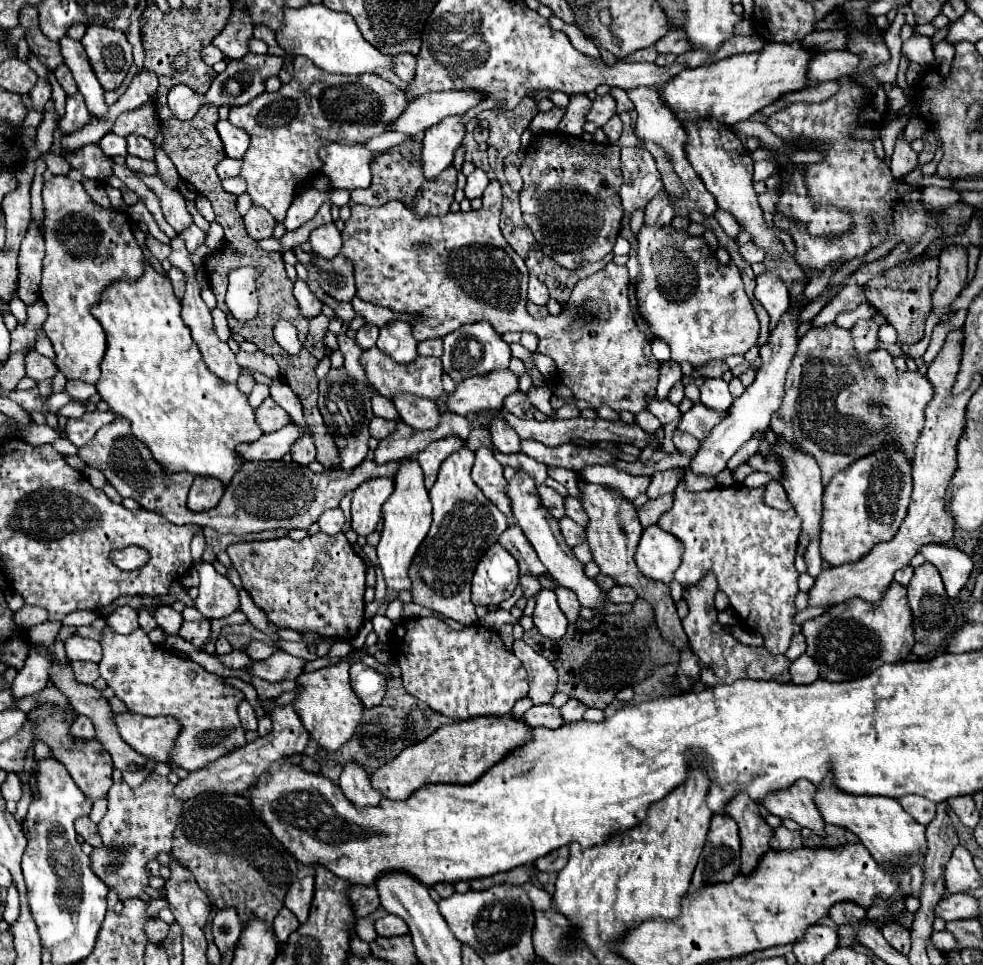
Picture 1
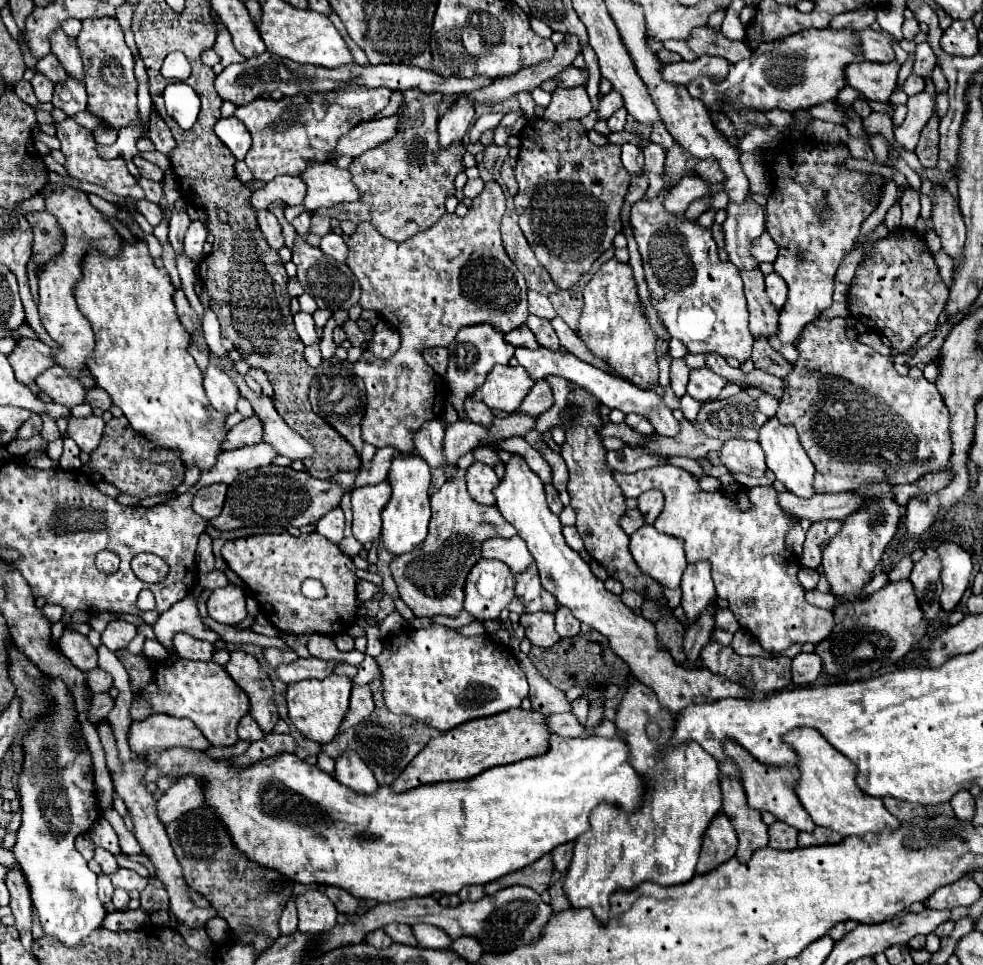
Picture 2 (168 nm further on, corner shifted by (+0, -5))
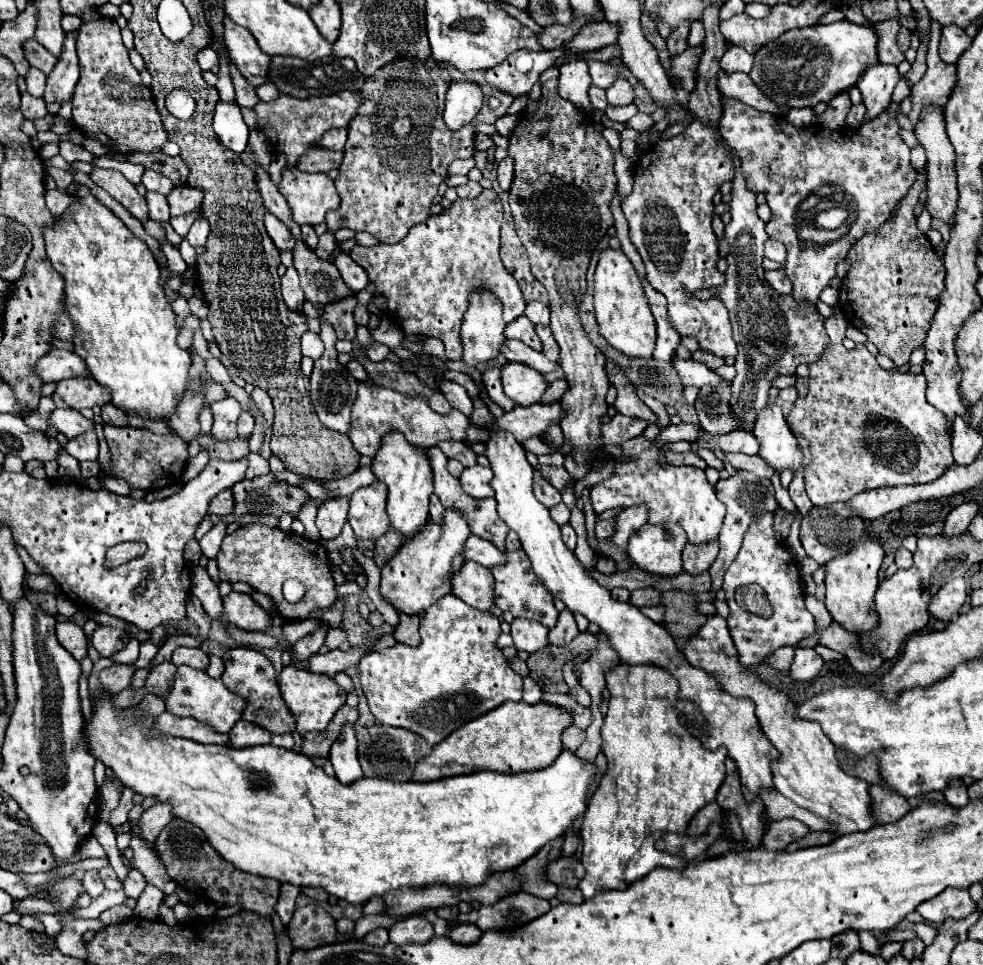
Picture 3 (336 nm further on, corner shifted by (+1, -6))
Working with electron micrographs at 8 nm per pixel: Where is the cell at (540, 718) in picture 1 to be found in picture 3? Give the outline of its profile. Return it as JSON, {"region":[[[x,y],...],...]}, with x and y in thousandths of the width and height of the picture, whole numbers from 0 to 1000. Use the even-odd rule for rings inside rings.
{"region":[[[581,751],[581,753],[577,753],[573,758],[573,772],[579,778],[587,778],[587,774],[593,770],[593,766],[595,766],[595,758],[589,755],[589,753],[585,753],[585,751]]]}

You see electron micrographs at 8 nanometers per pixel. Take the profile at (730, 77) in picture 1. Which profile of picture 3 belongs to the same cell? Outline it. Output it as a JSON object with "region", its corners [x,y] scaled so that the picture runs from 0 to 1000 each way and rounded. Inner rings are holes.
{"region":[[[860,20],[797,34],[790,42],[776,47],[768,55],[768,67],[762,78],[790,109],[829,111],[831,107],[841,107],[849,98],[866,92],[874,84],[874,78],[892,63],[888,26],[870,26]]]}

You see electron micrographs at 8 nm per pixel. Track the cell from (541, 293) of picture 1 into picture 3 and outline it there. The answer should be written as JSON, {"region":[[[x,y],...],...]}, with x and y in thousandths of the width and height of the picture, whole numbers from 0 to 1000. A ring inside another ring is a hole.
{"region":[[[540,312],[536,314],[534,328],[538,328],[538,333],[544,337],[558,337],[558,318],[554,314]]]}

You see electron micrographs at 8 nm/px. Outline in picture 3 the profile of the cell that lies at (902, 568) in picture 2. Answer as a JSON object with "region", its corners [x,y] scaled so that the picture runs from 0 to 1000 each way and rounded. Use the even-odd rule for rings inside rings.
{"region":[[[915,567],[913,573],[910,573],[910,583],[913,583],[913,588],[917,588],[917,590],[925,590],[925,588],[929,585],[929,573],[923,571],[921,567]]]}

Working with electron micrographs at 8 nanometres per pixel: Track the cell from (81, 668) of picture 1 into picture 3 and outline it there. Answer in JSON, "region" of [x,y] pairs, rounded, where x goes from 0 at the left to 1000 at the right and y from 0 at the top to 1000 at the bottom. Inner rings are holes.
{"region":[[[113,689],[111,693],[105,693],[101,699],[105,714],[113,716],[115,720],[129,714],[133,710],[133,702],[135,702],[137,693],[139,691],[135,691],[135,689]]]}

